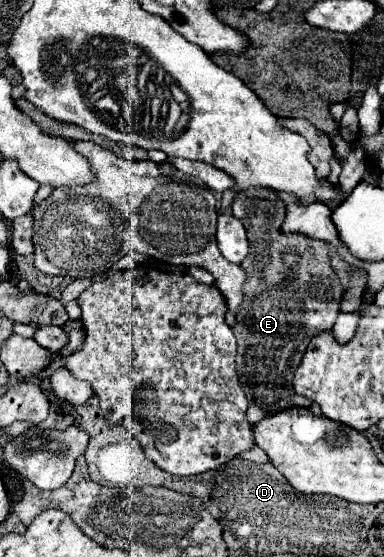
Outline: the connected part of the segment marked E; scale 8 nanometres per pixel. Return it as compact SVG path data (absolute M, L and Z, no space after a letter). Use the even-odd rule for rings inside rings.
M250 188L240 192L232 202L232 214L244 224L250 240L250 252L240 262L248 280L242 286L244 298L236 312L236 326L232 328L238 342L236 372L248 398L250 424L284 408L308 408L312 404L308 398L296 396L292 378L310 340L334 326L342 300L342 284L330 268L328 244L282 232L284 204L270 200L276 204L266 208L266 198L274 198L274 192Z

